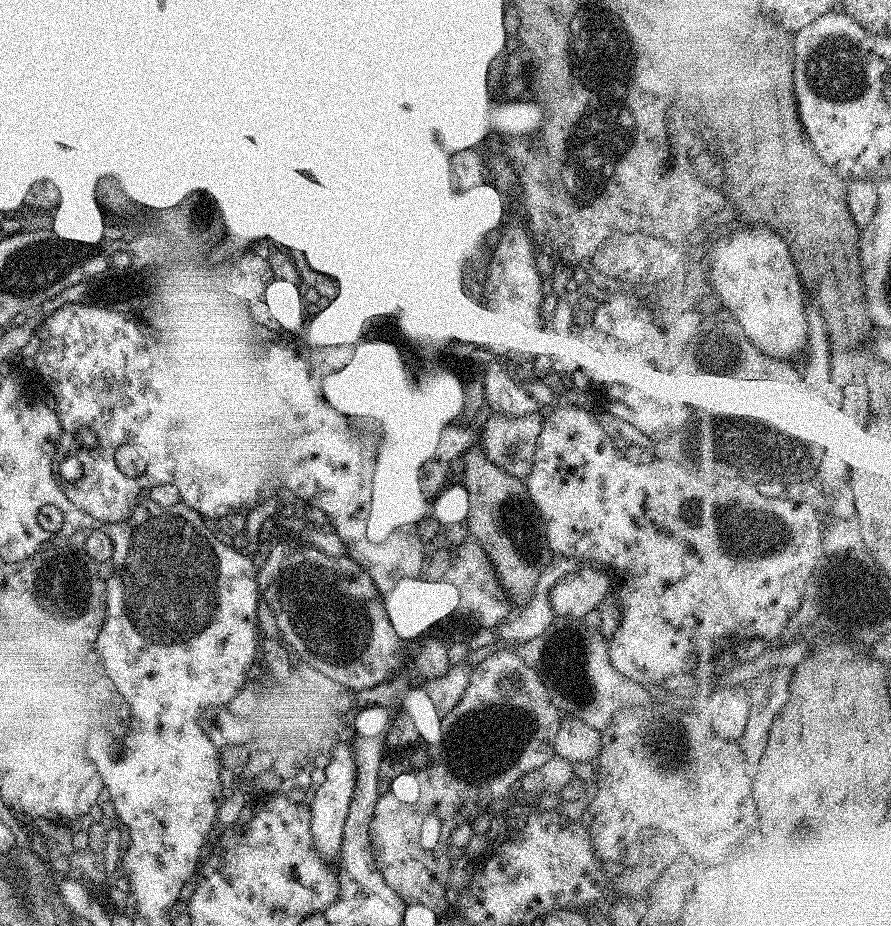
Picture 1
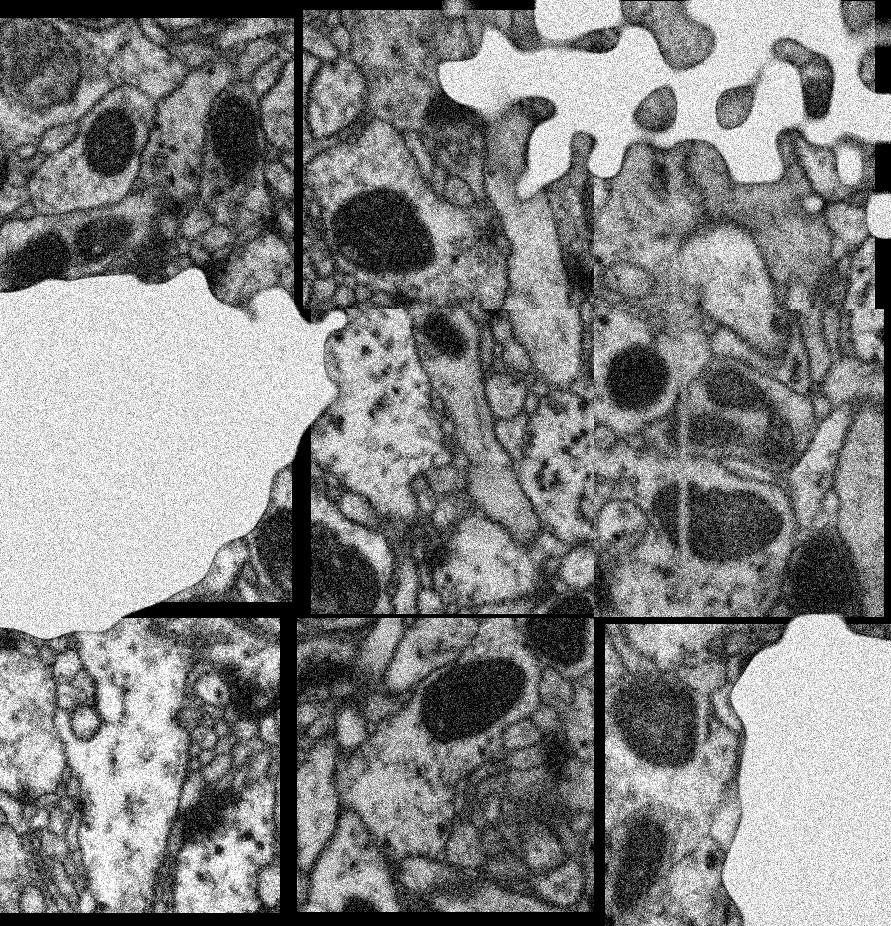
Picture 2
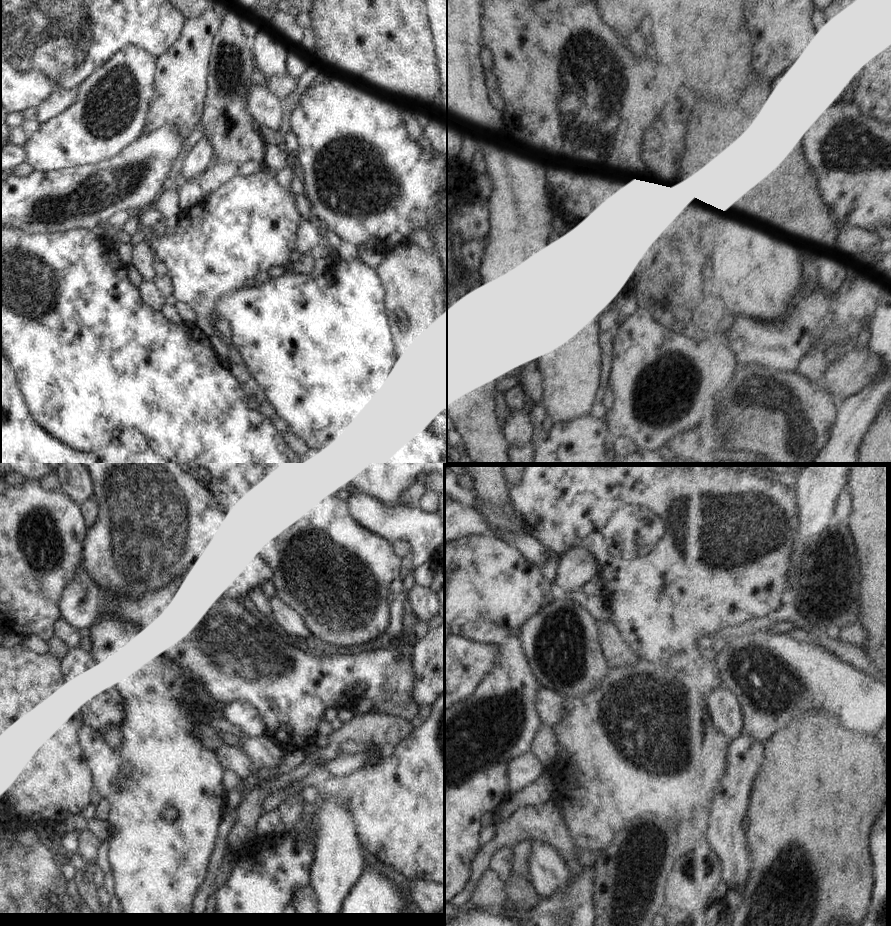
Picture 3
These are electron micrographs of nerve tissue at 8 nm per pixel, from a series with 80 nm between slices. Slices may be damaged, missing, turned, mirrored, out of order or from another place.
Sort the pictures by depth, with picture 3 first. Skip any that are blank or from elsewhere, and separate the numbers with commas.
3, 2, 1

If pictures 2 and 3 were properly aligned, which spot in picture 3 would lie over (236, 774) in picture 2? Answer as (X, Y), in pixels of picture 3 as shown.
(277, 801)

